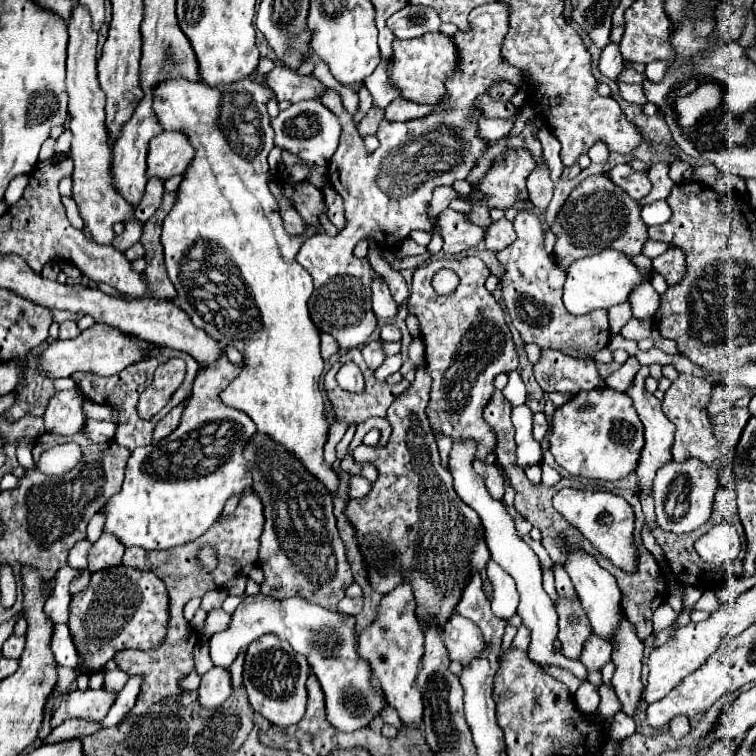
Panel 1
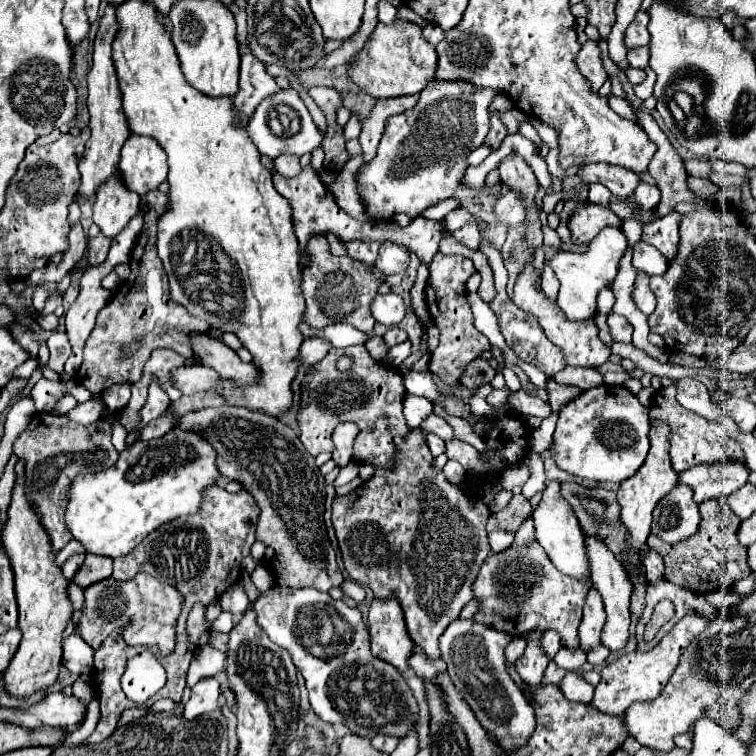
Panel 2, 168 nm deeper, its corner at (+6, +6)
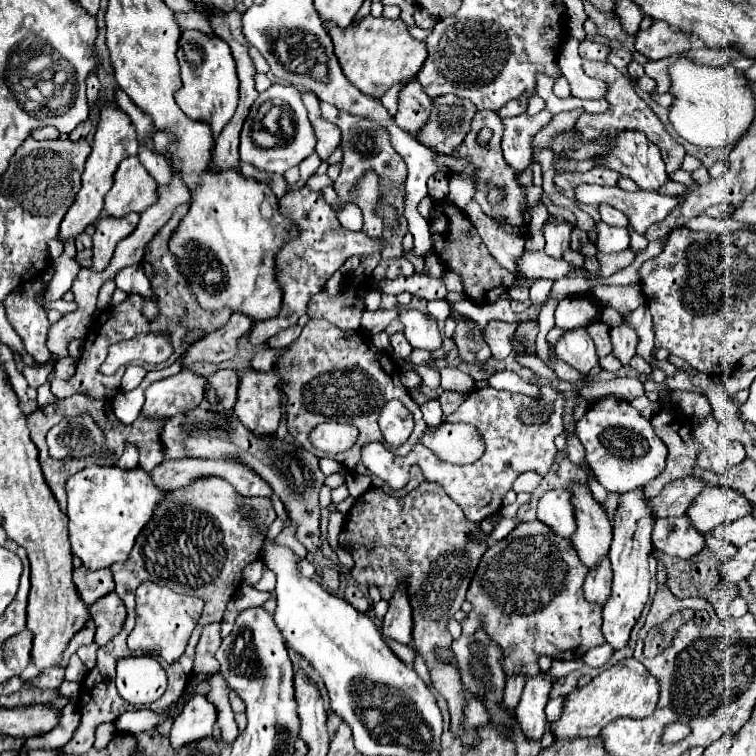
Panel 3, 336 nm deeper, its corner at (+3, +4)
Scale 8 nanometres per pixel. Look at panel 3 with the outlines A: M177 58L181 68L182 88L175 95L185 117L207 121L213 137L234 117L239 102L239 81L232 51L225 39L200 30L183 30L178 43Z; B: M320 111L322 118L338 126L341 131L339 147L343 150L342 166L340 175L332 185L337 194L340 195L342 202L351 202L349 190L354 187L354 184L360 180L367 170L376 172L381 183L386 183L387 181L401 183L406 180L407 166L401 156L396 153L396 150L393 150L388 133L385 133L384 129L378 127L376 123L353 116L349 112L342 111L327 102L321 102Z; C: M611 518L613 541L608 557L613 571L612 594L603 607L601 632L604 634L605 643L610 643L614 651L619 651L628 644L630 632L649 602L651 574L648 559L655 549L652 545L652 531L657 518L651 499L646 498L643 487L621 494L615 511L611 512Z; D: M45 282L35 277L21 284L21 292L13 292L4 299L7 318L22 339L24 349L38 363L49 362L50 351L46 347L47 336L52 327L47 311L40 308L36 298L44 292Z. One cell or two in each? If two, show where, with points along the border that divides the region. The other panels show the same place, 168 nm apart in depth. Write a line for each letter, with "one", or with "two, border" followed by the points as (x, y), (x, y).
A: one
B: one
C: one
D: one

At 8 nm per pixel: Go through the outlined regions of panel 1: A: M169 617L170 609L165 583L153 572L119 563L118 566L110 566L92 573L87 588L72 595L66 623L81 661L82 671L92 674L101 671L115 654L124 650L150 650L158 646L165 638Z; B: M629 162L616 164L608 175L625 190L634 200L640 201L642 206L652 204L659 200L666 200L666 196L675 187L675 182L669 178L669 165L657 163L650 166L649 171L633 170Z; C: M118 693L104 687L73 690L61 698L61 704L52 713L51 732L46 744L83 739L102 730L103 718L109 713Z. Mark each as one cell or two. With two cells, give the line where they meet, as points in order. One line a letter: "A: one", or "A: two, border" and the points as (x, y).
A: one
B: two, border (649, 170), (650, 192), (639, 200)
C: two, border (100, 721), (74, 716), (68, 717), (52, 728)

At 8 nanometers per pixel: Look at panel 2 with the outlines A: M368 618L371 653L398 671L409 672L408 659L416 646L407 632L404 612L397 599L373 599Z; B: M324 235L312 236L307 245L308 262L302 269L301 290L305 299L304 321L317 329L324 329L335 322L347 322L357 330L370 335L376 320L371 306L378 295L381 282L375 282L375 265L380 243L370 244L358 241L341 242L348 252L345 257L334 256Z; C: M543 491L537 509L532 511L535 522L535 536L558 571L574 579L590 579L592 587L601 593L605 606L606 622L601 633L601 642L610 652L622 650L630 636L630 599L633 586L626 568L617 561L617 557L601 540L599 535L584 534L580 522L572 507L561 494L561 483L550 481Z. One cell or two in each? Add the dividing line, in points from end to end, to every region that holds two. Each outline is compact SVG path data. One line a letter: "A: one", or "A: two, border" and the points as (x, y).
A: one
B: two, border (347, 256), (360, 261), (373, 265)
C: two, border (584, 534), (583, 545), (587, 556), (587, 568), (590, 578)

